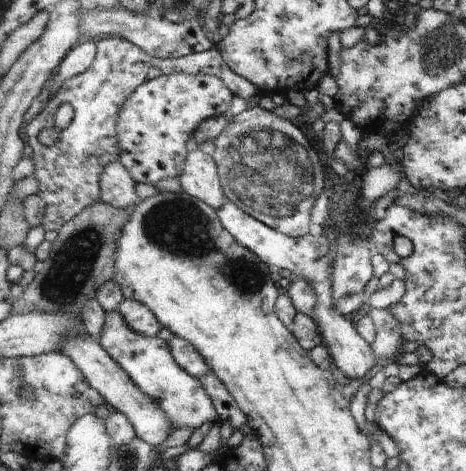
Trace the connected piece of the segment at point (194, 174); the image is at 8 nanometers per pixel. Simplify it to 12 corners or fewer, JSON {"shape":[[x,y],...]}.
{"shape":[[189,152],[180,184],[217,210],[228,201],[214,155]]}

